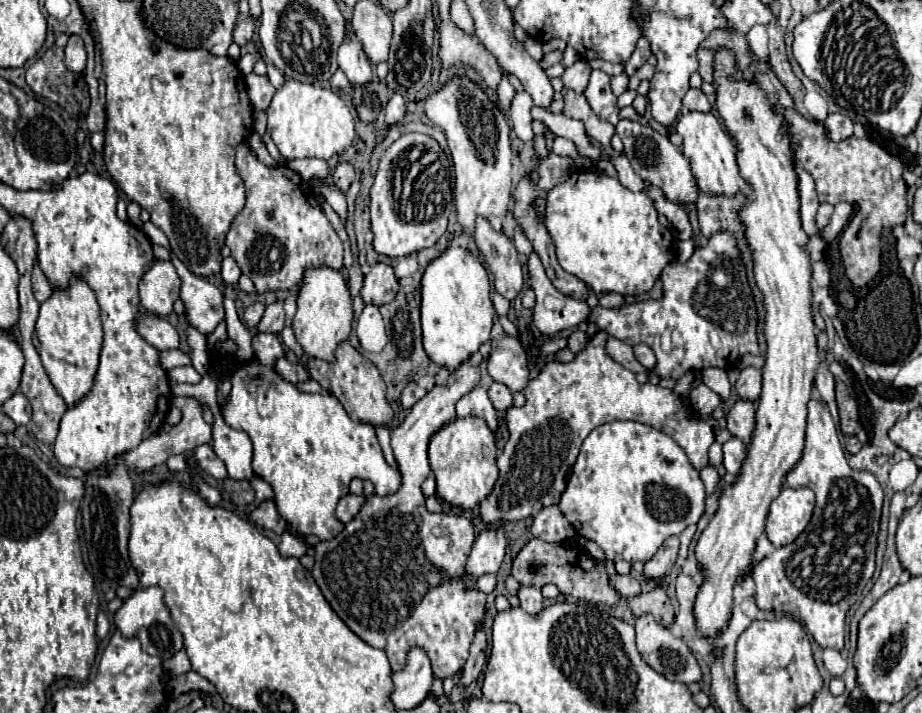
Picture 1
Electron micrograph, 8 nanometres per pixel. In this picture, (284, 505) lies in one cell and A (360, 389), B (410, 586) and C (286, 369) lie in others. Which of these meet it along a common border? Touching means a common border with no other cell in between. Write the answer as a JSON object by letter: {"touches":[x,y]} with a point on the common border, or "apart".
{"A":{"touches":[346,411]},"B":{"touches":[393,492]},"C":{"touches":[278,372]}}

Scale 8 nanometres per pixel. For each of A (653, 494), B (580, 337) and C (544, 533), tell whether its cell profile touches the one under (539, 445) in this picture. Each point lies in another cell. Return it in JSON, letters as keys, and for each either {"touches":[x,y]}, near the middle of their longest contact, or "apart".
{"A":{"touches":[589,433]},"B":{"touches":[583,348]},"C":{"touches":[545,507]}}

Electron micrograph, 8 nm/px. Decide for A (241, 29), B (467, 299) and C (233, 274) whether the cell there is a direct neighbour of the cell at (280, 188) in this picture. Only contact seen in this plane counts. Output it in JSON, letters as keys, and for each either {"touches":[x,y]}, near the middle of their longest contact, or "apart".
{"A":"apart","B":"apart","C":{"touches":[237,264]}}

